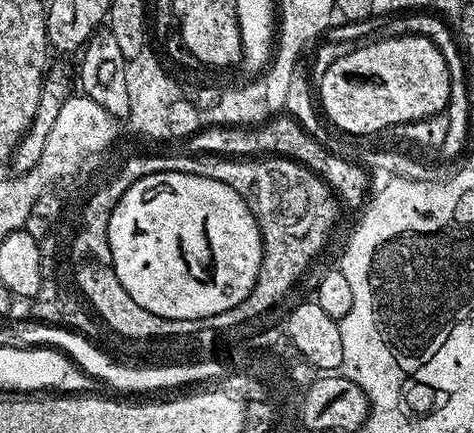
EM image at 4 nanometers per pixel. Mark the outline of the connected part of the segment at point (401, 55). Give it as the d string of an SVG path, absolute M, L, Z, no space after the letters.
M418 35L396 36L391 39L375 38L375 43L366 43L363 47L355 46L347 56L340 57L334 65L329 66L321 82L317 84L316 95L320 100L321 110L324 112L325 118L329 120L333 126L340 130L346 130L348 133L373 136L373 131L382 131L385 127L393 127L398 129L410 122L418 122L424 118L430 118L433 115L445 112L450 106L450 74L448 73L448 65L444 61L444 53L440 53L440 49L428 37Z

